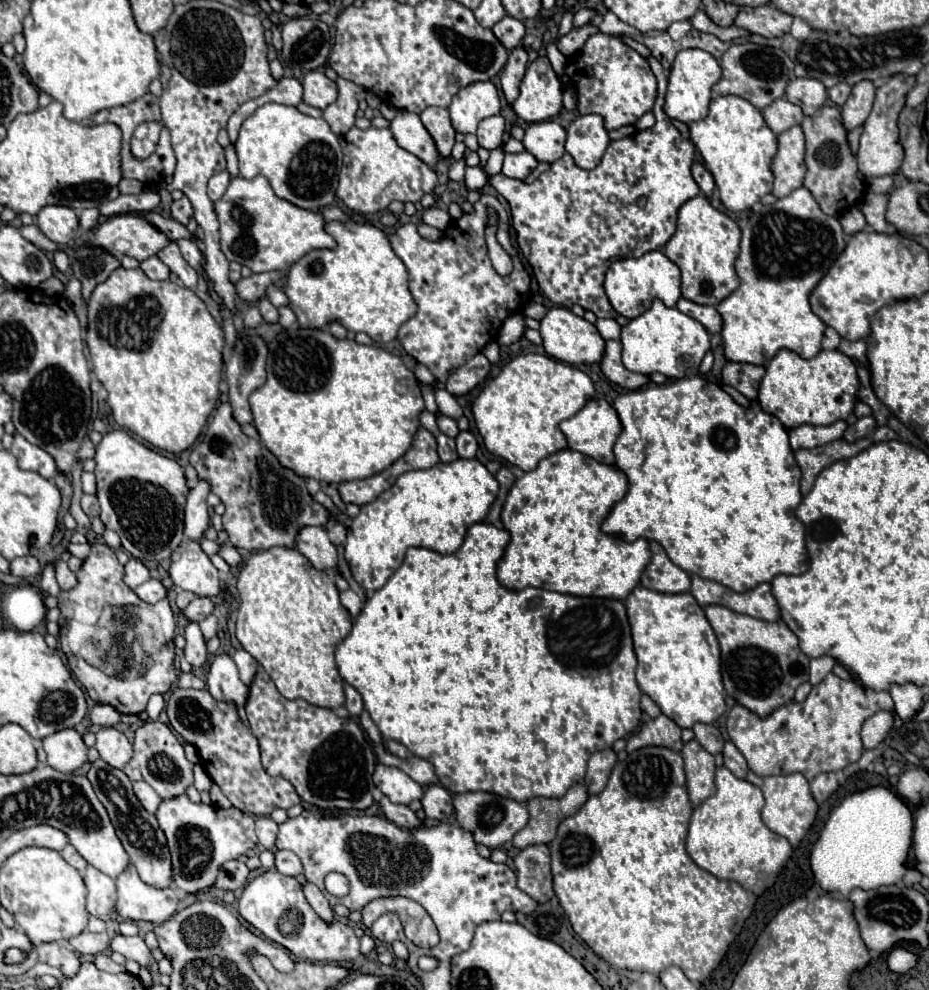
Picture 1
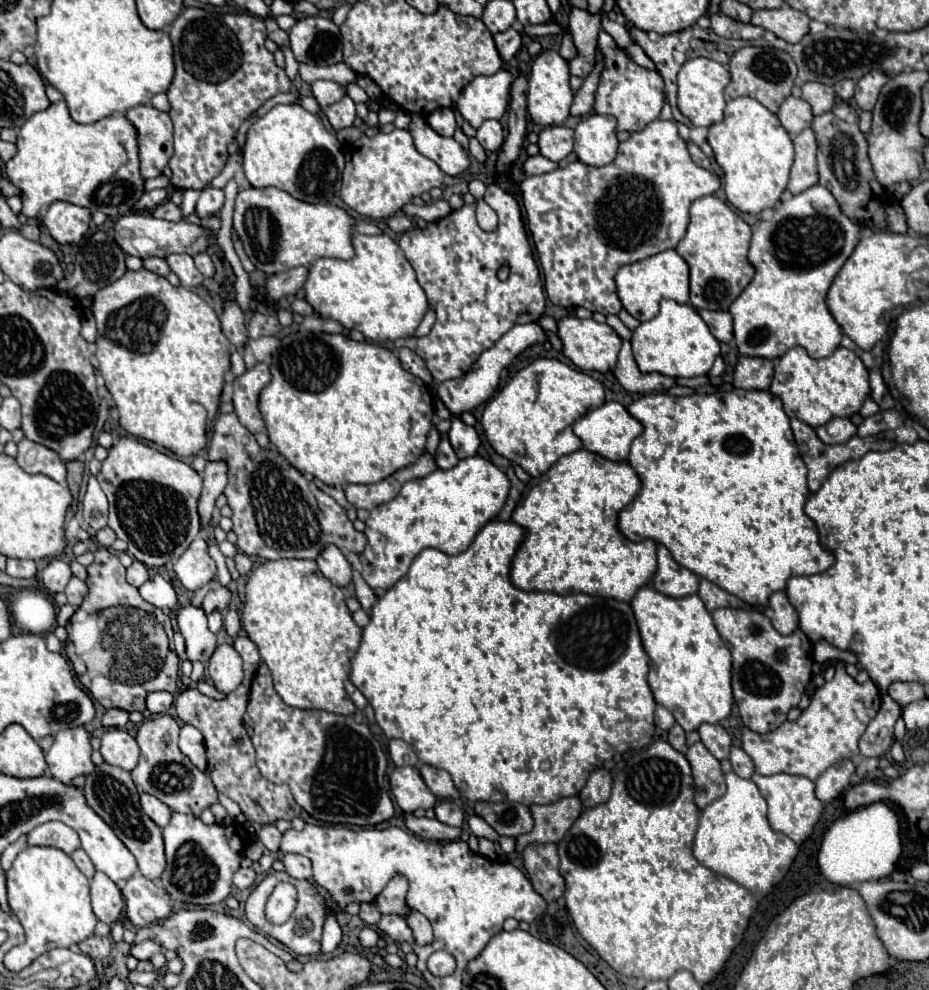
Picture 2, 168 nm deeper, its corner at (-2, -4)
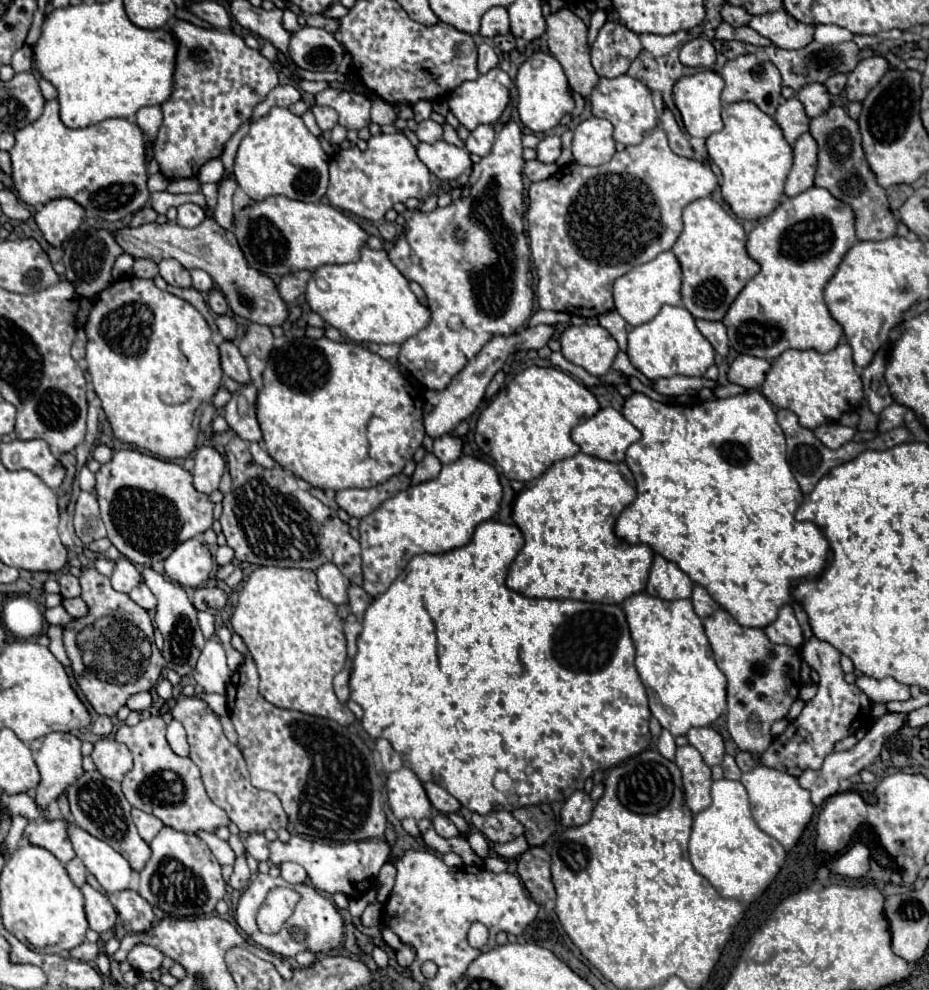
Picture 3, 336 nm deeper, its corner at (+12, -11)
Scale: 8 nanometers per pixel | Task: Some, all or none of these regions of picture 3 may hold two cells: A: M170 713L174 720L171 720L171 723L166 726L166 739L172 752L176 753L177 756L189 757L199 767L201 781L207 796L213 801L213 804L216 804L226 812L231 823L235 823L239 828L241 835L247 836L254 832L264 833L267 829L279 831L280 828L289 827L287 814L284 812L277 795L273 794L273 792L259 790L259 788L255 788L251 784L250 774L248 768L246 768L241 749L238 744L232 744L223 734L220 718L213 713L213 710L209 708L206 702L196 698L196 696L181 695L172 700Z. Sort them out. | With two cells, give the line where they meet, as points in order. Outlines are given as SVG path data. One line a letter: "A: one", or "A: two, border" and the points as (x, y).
A: two, border (174, 720), (182, 726), (185, 732), (189, 746), (188, 756)

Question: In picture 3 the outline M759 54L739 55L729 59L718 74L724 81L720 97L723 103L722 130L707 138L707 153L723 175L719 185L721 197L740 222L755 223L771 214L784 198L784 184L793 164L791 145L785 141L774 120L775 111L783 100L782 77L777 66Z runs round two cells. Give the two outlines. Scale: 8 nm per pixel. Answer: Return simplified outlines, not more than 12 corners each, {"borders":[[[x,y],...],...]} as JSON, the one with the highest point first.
{"borders":[[[759,54],[729,59],[722,103],[749,101],[774,117],[783,100],[777,66]],[[749,101],[724,103],[707,153],[755,223],[784,198],[791,145]]]}

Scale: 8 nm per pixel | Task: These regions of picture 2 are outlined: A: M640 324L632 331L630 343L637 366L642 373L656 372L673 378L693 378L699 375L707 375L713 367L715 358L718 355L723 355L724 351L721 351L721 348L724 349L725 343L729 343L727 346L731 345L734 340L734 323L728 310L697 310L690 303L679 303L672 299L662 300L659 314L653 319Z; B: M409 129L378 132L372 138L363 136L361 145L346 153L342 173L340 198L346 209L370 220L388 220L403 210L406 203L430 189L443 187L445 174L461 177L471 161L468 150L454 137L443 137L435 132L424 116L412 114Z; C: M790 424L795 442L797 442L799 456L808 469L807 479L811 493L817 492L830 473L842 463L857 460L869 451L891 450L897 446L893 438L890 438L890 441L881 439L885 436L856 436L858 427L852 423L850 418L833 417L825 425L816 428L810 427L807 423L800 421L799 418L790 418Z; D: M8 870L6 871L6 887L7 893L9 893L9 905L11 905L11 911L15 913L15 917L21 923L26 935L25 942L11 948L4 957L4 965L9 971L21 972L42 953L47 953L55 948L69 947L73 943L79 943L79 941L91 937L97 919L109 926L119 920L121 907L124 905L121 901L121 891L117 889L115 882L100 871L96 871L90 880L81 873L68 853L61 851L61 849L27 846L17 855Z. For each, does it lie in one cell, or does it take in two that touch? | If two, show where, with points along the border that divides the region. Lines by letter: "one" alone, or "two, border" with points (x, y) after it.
A: two, border (698, 310), (697, 312), (708, 330), (723, 345)
B: two, border (408, 129), (414, 146), (430, 158), (444, 174)
C: two, border (815, 428), (815, 433), (828, 444), (845, 442), (853, 435), (855, 436)
D: two, border (90, 880), (89, 901), (92, 912), (97, 918)

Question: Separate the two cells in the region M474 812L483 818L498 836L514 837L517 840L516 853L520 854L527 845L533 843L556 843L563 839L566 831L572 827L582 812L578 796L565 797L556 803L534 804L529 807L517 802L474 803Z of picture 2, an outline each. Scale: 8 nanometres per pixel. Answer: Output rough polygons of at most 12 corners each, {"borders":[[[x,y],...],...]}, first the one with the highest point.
{"borders":[[[578,796],[529,806],[533,830],[516,837],[516,853],[563,839],[582,812]],[[517,802],[474,803],[498,836],[533,830],[529,807]]]}

